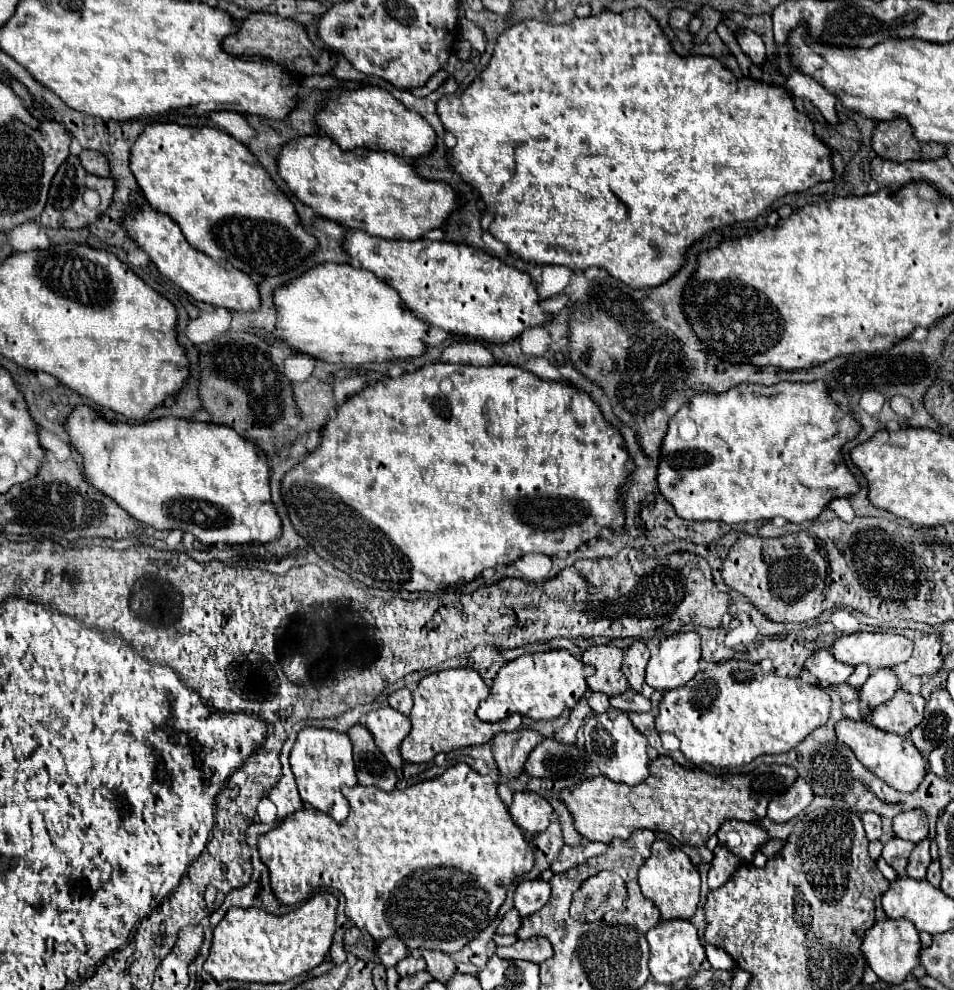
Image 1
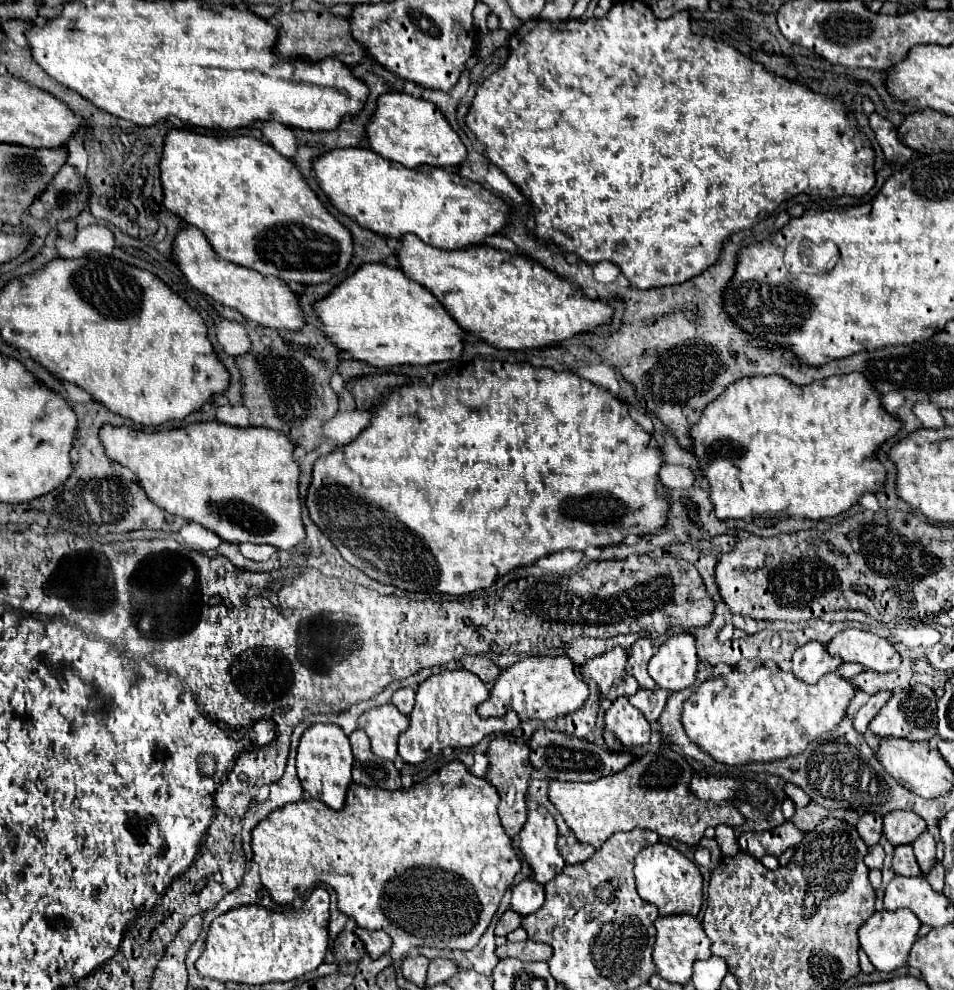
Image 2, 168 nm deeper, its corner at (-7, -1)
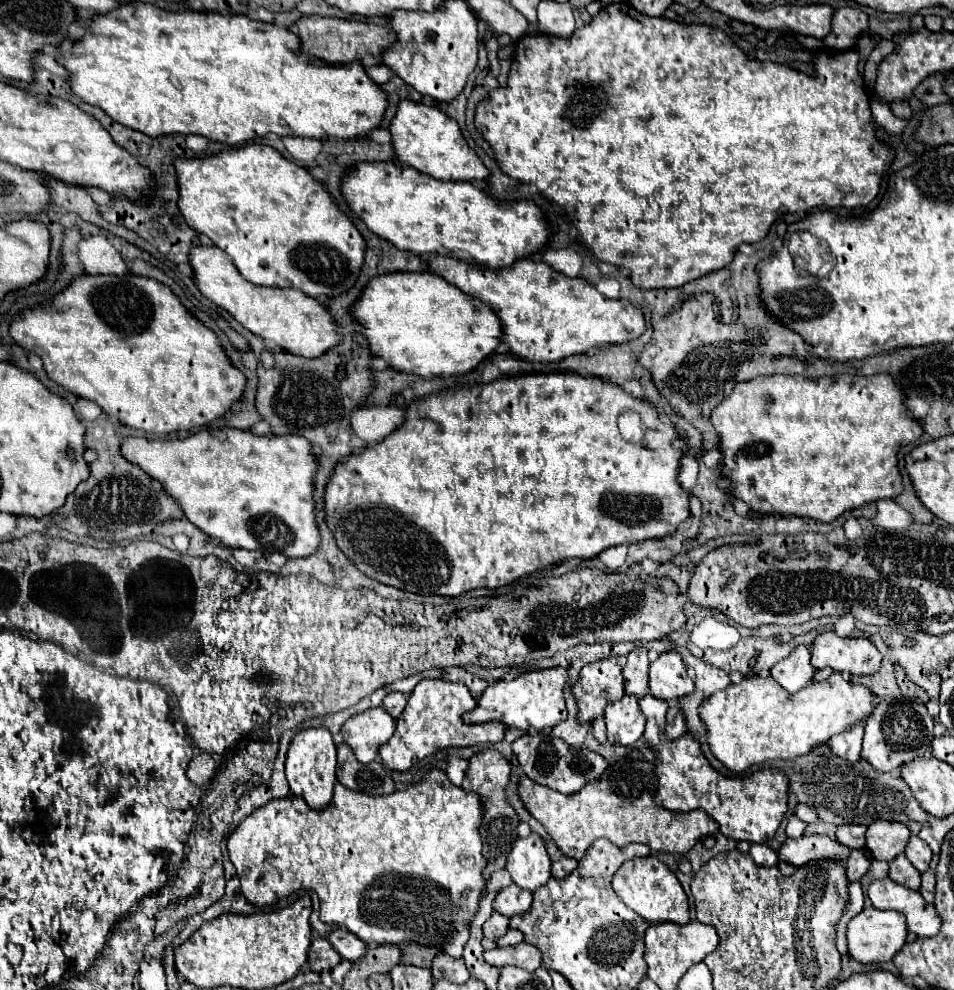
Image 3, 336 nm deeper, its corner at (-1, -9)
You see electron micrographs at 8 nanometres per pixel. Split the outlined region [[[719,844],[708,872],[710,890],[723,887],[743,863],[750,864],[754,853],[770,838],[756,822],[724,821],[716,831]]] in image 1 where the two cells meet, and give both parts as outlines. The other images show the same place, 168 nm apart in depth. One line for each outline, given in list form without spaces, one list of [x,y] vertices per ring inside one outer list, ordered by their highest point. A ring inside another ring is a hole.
[[[735,819],[724,821],[716,831],[719,844],[739,857],[744,864],[750,864],[754,853],[770,838],[764,828],[756,822]]]
[[[717,845],[714,850],[714,859],[708,872],[708,886],[710,890],[723,887],[730,876],[743,864],[737,855],[731,853],[723,845]]]

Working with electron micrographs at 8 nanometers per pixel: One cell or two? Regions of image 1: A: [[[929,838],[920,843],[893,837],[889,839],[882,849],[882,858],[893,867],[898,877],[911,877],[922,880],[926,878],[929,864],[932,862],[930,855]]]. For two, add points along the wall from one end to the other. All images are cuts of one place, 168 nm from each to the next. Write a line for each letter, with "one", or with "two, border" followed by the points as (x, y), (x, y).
A: two, border (915, 844), (907, 859), (905, 875)

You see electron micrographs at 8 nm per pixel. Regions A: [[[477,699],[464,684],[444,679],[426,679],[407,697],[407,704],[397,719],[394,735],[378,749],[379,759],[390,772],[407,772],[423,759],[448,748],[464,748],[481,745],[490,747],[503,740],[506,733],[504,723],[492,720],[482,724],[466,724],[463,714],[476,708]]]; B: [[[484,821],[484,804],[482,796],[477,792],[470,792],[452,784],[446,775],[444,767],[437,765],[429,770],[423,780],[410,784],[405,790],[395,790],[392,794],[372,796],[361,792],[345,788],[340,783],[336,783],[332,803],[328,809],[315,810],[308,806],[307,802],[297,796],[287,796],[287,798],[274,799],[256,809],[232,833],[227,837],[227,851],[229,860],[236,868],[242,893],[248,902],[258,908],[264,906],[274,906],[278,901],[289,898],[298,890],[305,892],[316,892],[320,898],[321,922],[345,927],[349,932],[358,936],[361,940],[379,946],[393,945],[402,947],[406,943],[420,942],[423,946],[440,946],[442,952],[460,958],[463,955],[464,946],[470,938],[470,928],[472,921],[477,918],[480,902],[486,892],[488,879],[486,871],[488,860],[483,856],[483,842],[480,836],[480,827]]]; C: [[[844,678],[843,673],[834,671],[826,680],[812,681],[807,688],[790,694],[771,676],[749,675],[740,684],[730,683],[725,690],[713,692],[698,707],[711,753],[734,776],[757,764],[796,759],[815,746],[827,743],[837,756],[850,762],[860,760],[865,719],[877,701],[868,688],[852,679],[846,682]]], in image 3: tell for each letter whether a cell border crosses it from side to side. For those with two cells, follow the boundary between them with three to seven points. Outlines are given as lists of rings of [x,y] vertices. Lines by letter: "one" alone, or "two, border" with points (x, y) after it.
A: one
B: one
C: two, border (864, 719), (862, 718), (843, 731), (836, 733), (829, 742)

